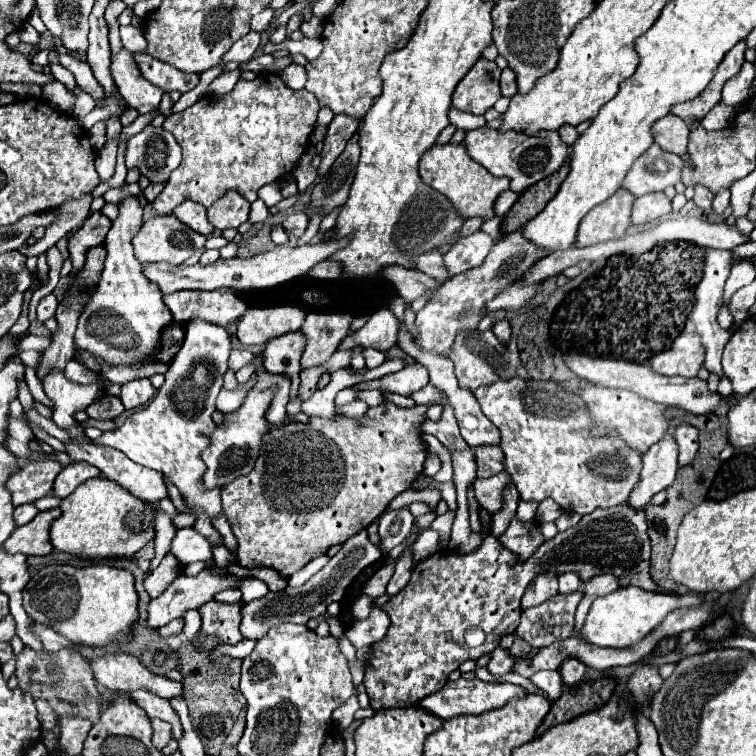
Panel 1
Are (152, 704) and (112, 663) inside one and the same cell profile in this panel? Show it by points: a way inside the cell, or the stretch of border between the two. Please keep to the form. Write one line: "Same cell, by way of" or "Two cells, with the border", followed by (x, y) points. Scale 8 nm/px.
Two cells, with the border (122, 692), (143, 689), (147, 690), (147, 692), (152, 692), (153, 694), (160, 696), (161, 698), (166, 698), (167, 700), (169, 700)

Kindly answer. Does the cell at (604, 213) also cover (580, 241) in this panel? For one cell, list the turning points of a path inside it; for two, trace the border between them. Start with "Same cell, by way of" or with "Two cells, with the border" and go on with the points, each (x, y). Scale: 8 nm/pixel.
Same cell, by way of (591, 225)

